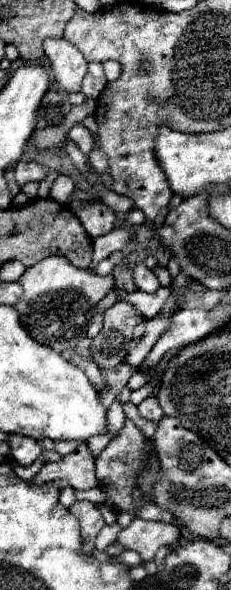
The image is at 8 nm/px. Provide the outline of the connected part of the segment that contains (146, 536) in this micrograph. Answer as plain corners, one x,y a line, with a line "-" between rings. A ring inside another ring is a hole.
135,517
129,527
121,529
117,541
125,549
137,551
141,555
141,559
147,563
147,561
153,561
159,547
171,545
173,541
179,539
179,535
181,535
181,531
177,525
145,521
145,519

